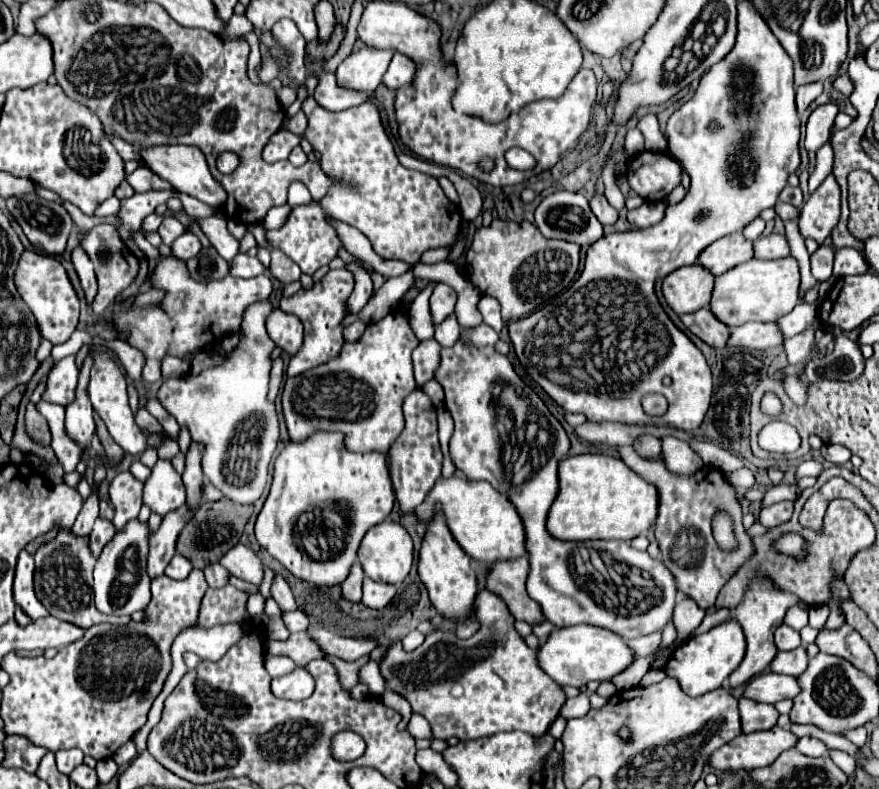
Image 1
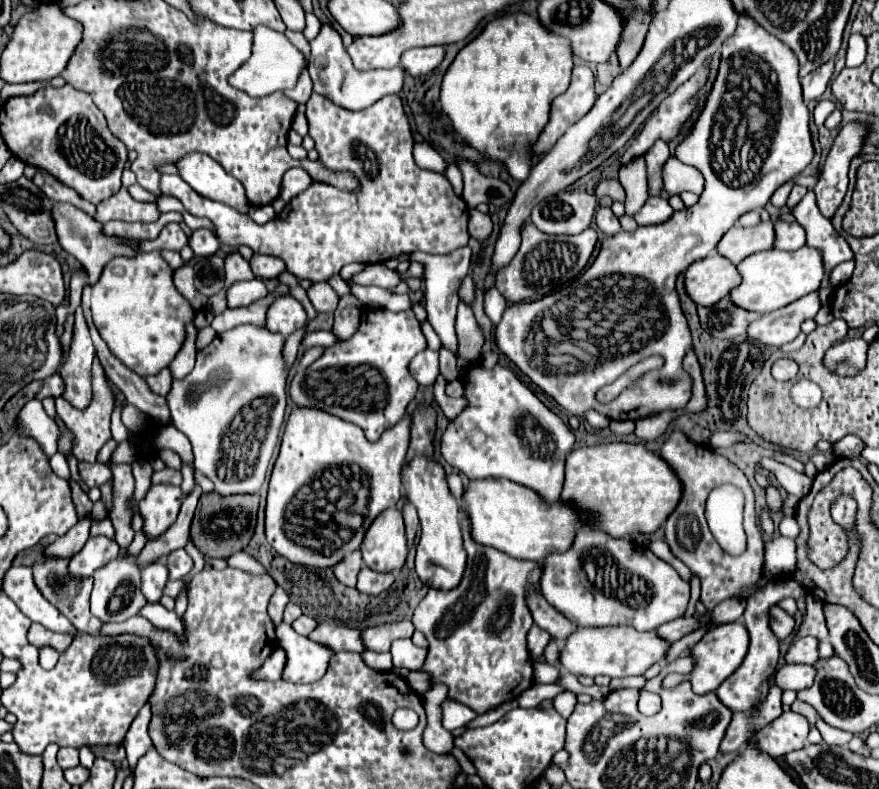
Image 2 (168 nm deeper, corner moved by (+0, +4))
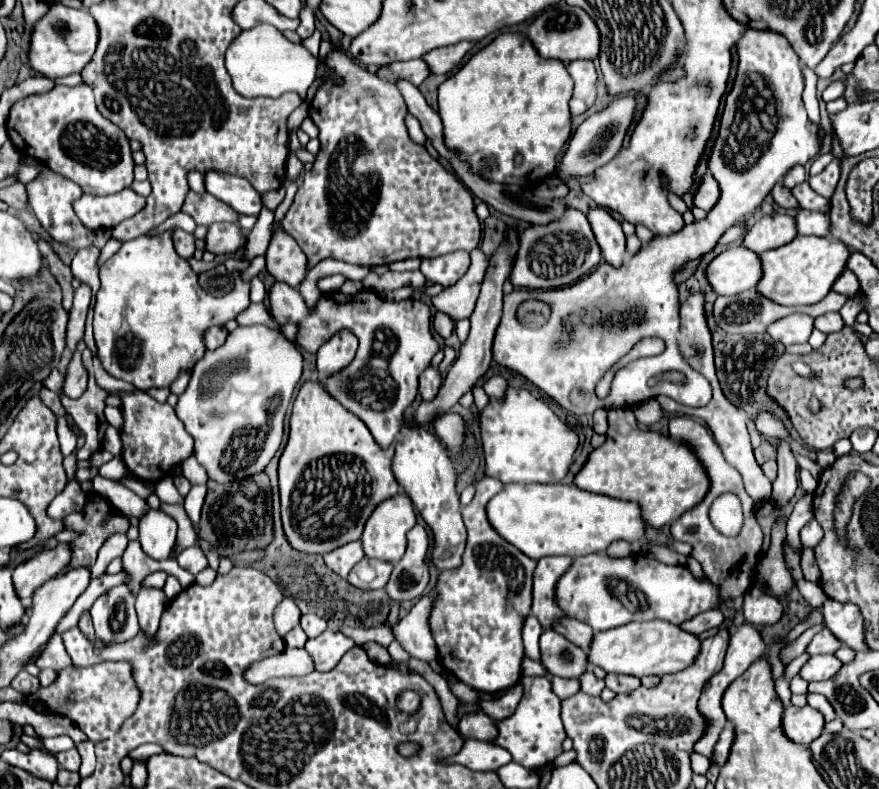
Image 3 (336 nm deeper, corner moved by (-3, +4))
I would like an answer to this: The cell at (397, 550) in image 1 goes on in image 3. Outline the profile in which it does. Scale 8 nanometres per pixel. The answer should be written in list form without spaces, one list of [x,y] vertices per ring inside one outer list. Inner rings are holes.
[[[404,492],[378,504],[364,526],[362,546],[368,558],[398,562],[406,550],[406,532],[416,526],[412,502]]]

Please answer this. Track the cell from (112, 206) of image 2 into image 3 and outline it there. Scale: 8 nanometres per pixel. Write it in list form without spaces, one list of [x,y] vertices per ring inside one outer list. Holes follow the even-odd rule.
[[[124,188],[122,192],[110,196],[88,196],[82,194],[80,200],[72,202],[76,216],[88,230],[98,228],[114,228],[126,218],[132,218],[136,212],[144,208],[144,198],[138,196],[134,190]]]

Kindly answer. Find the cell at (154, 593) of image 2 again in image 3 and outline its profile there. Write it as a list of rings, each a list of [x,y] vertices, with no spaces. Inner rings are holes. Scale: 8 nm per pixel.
[[[142,588],[136,596],[136,612],[140,620],[140,630],[148,636],[154,638],[160,626],[160,616],[166,608],[166,596],[162,590],[156,588]]]

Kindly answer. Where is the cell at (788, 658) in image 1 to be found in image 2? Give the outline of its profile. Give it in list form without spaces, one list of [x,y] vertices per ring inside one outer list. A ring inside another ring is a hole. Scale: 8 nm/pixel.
[[[811,636],[797,638],[789,646],[789,650],[785,654],[785,662],[787,664],[813,664],[813,662],[817,662],[817,658],[819,658],[817,644],[819,644],[819,640],[811,638]]]

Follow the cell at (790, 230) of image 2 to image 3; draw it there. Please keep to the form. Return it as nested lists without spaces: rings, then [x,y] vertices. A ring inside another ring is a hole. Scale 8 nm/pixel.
[[[800,210],[796,214],[796,224],[798,224],[798,234],[814,234],[814,236],[828,236],[830,234],[830,220],[828,214],[822,212],[808,212]]]

